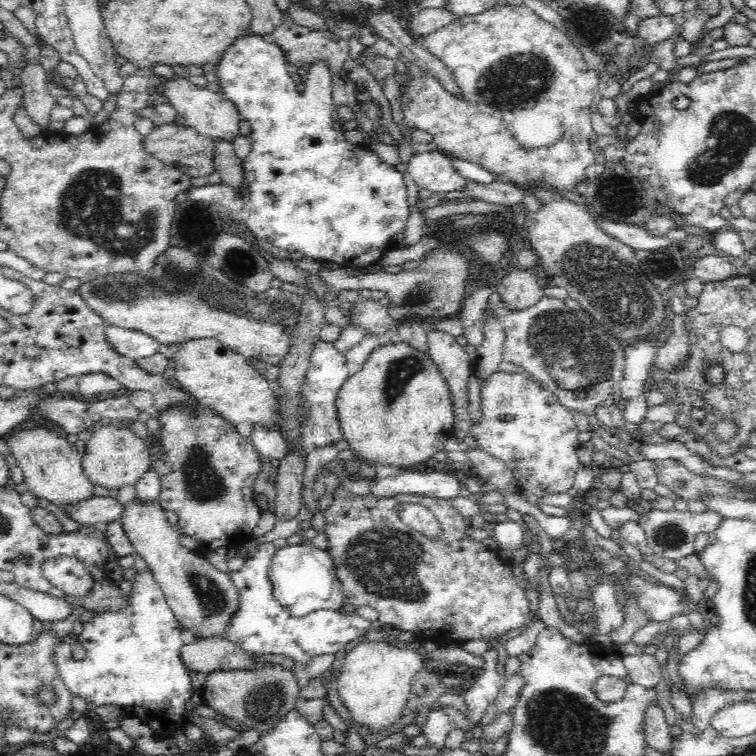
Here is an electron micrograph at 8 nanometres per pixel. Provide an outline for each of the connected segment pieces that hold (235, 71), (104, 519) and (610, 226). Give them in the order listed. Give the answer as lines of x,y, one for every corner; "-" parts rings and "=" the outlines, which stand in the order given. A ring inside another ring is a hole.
250,31
242,35
238,35
221,54
220,62
216,66
216,80
220,85
221,94
226,100
229,100
242,114
242,118
248,120
251,126
250,140
252,142
251,151
243,160
244,167
244,182
247,186
247,196
250,198
250,216
244,221
244,225
262,241
271,243
274,247
283,251
294,253
302,252
306,258
317,260
324,263
338,263
341,266
352,267
357,270
359,267
366,267
369,264
378,263
381,257
393,248
392,240
396,234
404,232
406,223
411,211
408,205
408,188
404,183
402,173
397,171
394,166
391,166
372,151
363,151
362,147
349,143
344,137
344,131
338,131
332,127
335,123
333,112
336,105
332,99
332,73
330,62
324,59
315,60
310,66
308,78
304,82
304,90
296,91
295,83
290,77
290,65
287,60
284,49
268,39
264,35
254,34
=
92,496
86,502
80,502
76,506
68,506
64,510
72,520
80,525
105,526
107,523
120,521
124,514
124,504
118,502
112,496
=
604,220
602,224
598,225
600,225
606,233
610,233
612,237
635,250
659,250
670,246
670,238
668,238
668,236
654,236
652,232
642,230
642,228
638,228
638,226
632,226
632,224

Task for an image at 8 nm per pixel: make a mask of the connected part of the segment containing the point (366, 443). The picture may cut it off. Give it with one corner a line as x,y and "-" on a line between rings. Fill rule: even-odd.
406,342
400,343
390,343
382,344
376,346
372,353
368,356
366,362
360,366
360,368
353,369
353,373
350,378
347,378
344,382
337,399
338,415
340,415
340,425
342,425
342,432
344,433
344,440
348,442
348,448
352,452
356,453
356,458
359,461
366,460
368,465
391,465
395,466
397,469
402,470
402,467
410,467
417,463
422,463
438,452
444,450
444,442
446,439
450,438
453,434
454,426
454,403
453,403
453,393
451,392
448,381
446,377
442,375
441,370
438,365
432,360
429,351
424,351
422,349
416,349

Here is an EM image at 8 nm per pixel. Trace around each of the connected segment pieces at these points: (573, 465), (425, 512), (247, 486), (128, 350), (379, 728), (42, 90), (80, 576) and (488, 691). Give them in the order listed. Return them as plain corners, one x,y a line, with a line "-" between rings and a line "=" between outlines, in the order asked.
494,371
481,381
480,390
480,416
472,422
468,434
474,438
476,446
490,456
502,460
506,468
518,480
519,487
528,492
534,492
542,499
543,494
566,493
573,487
576,470
582,466
578,461
576,452
580,448
576,423
573,413
566,411
556,395
545,390
538,382
524,377
519,373
=
425,503
402,504
398,508
398,513
400,513
400,519
412,529
428,535
433,540
438,538
441,531
440,516
433,513
=
174,404
158,411
158,456
153,460
153,471
158,475
161,489
159,504
167,510
178,514
177,525
182,532
198,540
201,549
206,546
227,545
242,547
254,538
252,529
262,518
263,510
256,503
254,484
262,472
263,458
255,451
251,437
242,436
234,425
231,425
211,409
202,405
=
106,323
105,341
111,346
111,349
130,359
141,359
158,353
160,343
152,338
139,332
138,330
127,330
114,324
=
362,641
346,654
336,684
338,694
351,720
369,734
390,730
407,711
406,702
412,678
424,668
424,658
412,649
402,649
390,642
=
27,64
20,74
23,103
30,120
40,126
44,133
50,128
51,110
56,105
55,97
46,86
46,71
41,64
=
74,557
50,558
42,564
42,571
44,577
68,595
86,594
94,586
92,574
83,568
82,561
=
496,648
488,649
482,654
482,667
486,674
475,678
475,682
461,695
467,705
467,717
477,728
482,717
485,716
488,705
502,690
504,676
496,674
498,653

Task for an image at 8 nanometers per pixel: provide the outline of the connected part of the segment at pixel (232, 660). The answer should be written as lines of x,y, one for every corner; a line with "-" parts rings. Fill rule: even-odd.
187,638
180,653
190,672
203,672
205,675
213,670
260,670
274,666
274,663
254,656
253,652
228,638
195,641

